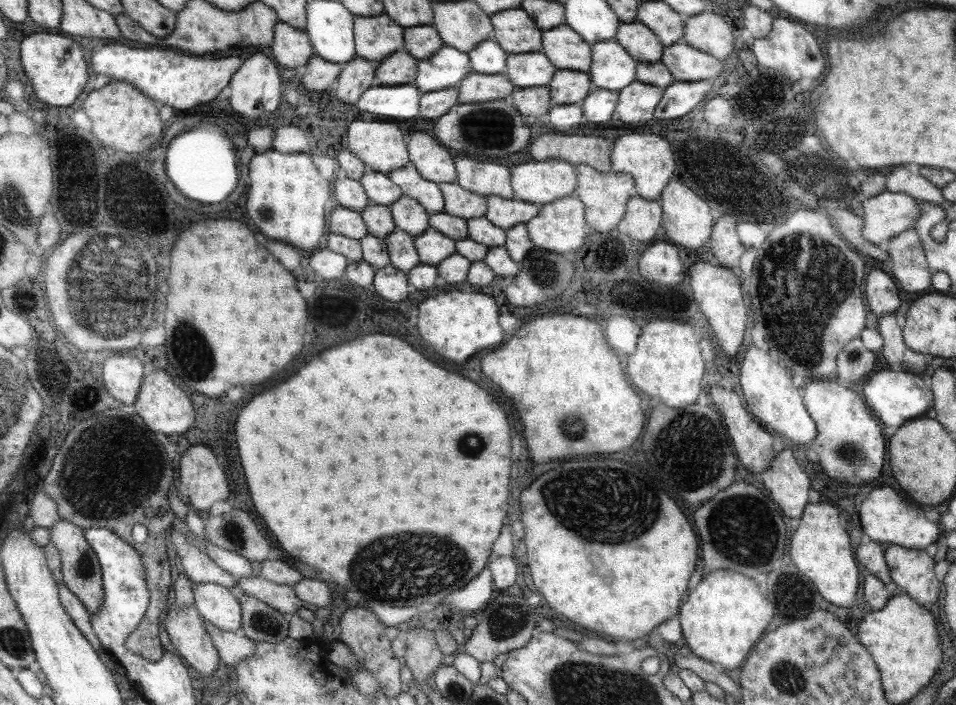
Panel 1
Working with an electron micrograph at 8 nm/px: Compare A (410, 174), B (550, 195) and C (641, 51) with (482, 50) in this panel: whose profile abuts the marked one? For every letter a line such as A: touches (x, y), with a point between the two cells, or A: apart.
A: apart
B: apart
C: apart

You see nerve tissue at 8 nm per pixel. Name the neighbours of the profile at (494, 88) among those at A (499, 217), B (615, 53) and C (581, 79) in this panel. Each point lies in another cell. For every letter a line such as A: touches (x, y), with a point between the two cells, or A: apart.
A: apart
B: apart
C: apart

